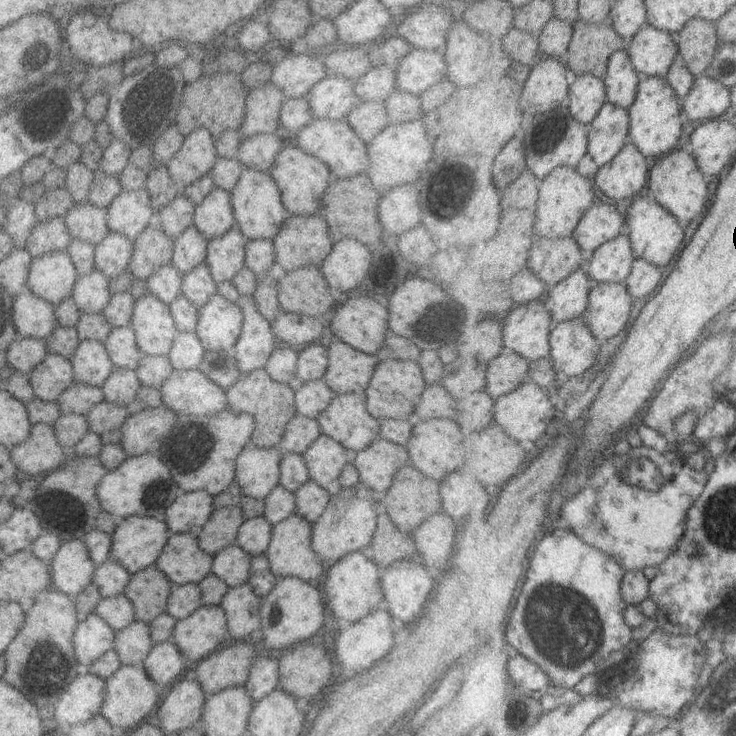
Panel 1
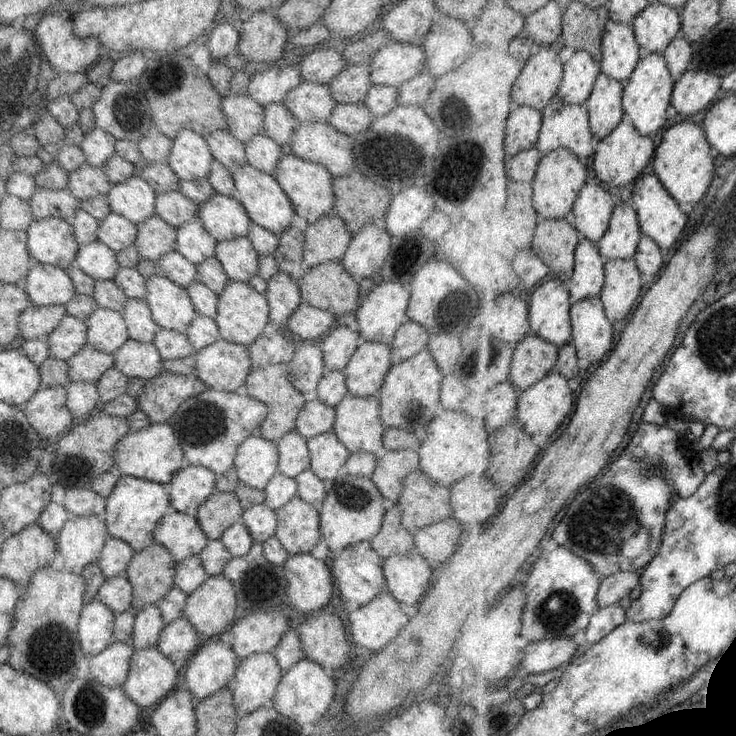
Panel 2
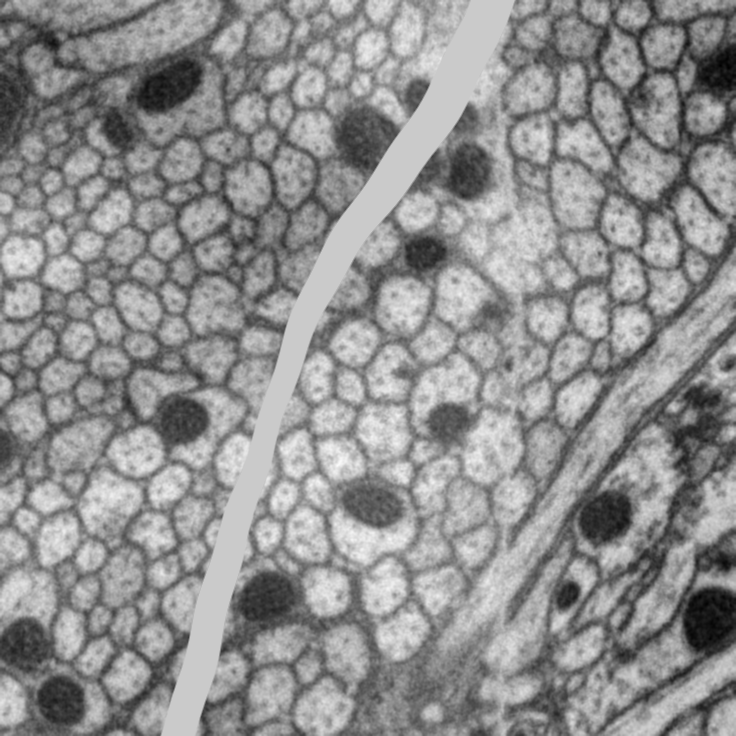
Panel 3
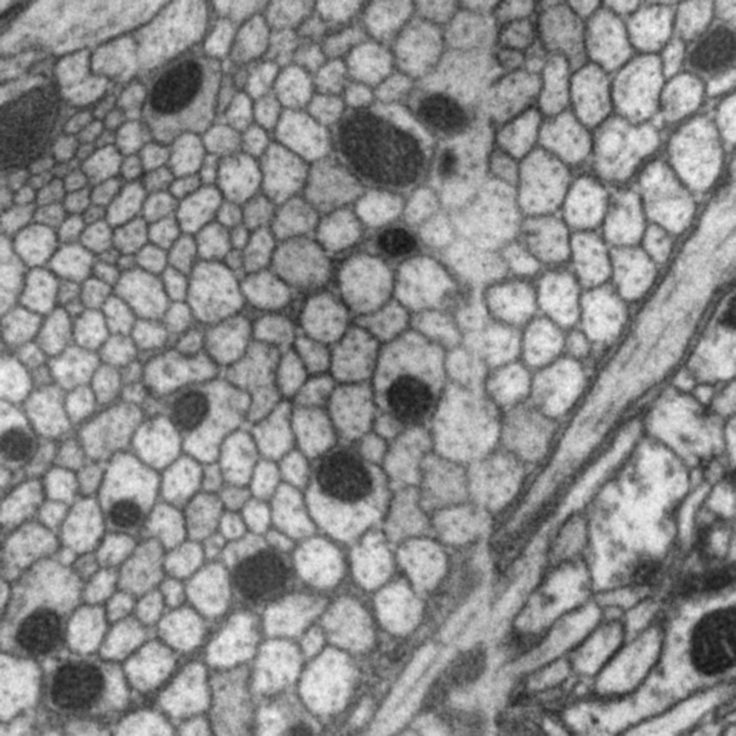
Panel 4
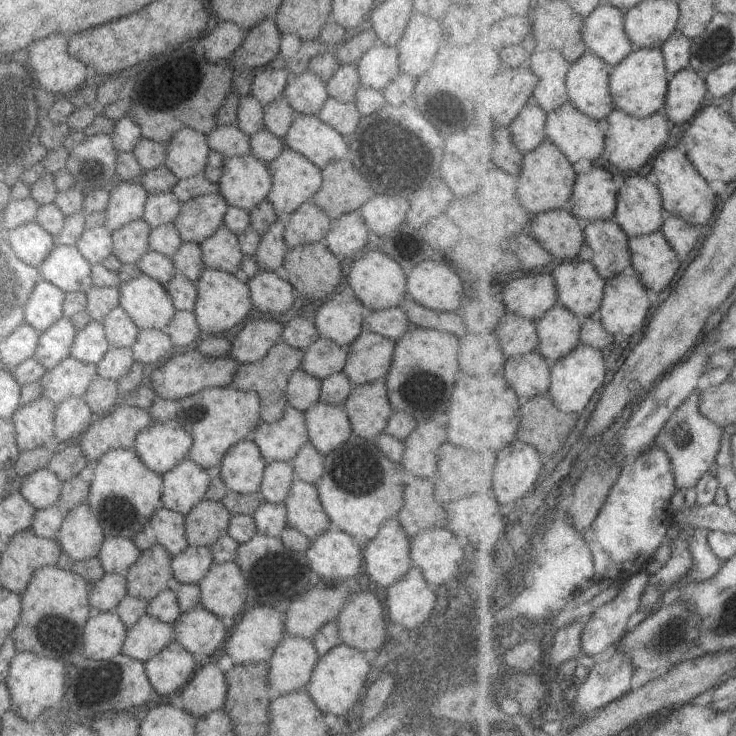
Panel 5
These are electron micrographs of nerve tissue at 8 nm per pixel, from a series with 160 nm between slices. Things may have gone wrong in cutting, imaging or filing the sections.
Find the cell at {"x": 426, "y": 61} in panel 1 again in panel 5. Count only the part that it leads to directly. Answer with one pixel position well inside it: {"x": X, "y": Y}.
{"x": 379, "y": 66}

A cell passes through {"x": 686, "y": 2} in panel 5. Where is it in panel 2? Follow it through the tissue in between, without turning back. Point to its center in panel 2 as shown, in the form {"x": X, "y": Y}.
{"x": 699, "y": 16}

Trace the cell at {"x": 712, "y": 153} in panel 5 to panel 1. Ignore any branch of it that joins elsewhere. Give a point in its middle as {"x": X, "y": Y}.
{"x": 677, "y": 181}

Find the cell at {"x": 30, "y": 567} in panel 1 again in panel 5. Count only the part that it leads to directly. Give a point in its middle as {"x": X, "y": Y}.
{"x": 24, "y": 552}

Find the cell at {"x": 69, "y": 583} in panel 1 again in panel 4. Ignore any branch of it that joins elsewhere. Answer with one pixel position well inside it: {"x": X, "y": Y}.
{"x": 81, "y": 528}

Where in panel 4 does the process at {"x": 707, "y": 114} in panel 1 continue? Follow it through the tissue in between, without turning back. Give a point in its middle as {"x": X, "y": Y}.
{"x": 683, "y": 96}

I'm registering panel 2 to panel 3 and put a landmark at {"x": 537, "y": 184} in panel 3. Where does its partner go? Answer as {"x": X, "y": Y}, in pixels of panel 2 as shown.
{"x": 521, "y": 175}

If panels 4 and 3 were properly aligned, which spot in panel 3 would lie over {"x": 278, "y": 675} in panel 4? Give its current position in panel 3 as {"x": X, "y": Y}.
{"x": 289, "y": 694}

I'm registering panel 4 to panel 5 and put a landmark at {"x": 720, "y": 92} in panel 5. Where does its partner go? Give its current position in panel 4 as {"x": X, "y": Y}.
{"x": 715, "y": 93}

